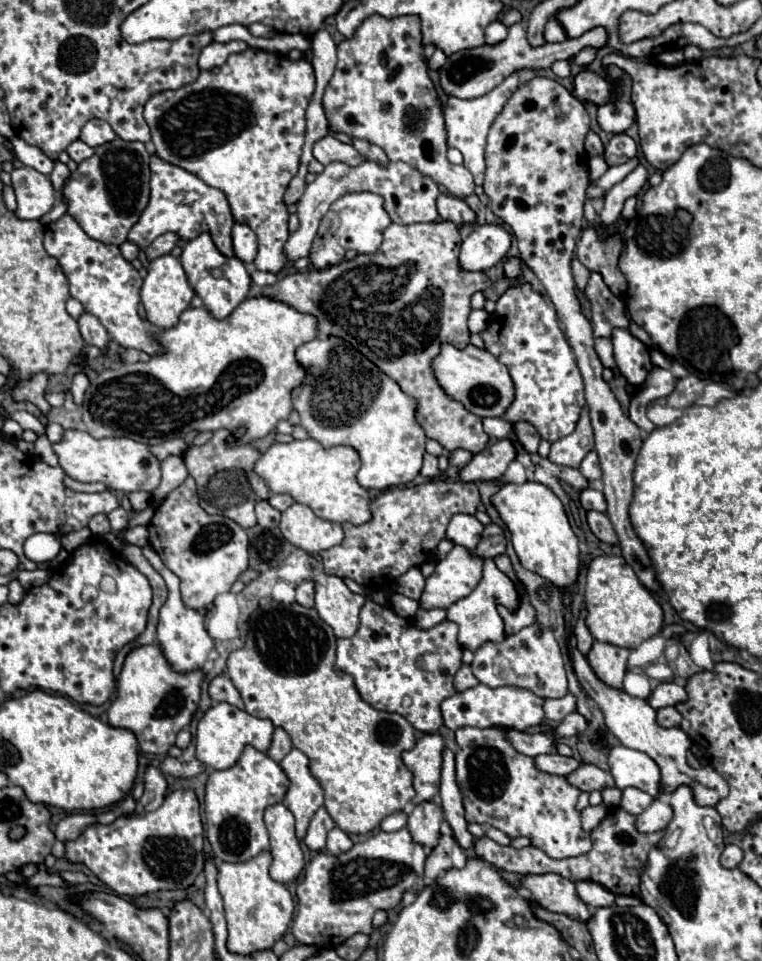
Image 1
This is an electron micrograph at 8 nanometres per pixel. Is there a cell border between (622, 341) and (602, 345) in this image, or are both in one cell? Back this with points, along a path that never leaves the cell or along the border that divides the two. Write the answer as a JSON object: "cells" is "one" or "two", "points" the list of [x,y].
{"cells":"two","points":[[610,338],[611,342],[613,343],[613,354],[615,364],[617,365],[620,374]]}

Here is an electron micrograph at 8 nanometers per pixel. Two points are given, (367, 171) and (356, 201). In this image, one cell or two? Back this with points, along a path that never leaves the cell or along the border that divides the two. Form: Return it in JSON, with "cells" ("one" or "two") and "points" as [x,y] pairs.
{"cells":"two","points":[[315,237],[321,218],[325,216],[331,204],[337,198],[351,192],[374,192],[383,196],[384,207],[387,209],[392,223]]}

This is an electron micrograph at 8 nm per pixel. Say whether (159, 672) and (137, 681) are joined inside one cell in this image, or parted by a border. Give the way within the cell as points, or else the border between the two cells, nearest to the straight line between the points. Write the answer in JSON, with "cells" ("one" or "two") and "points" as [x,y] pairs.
{"cells":"one","points":[[148,679]]}

